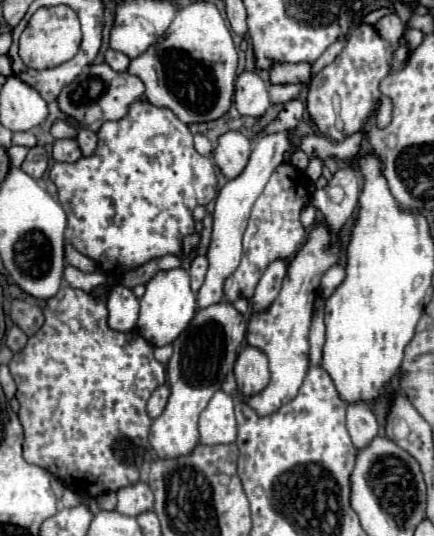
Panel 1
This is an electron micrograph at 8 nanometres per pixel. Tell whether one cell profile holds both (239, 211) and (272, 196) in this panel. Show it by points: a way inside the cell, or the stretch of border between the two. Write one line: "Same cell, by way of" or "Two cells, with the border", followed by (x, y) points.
Two cells, with the border (238, 266), (241, 262), (243, 233), (247, 228), (248, 218), (250, 217), (253, 205), (261, 196), (265, 185), (269, 182), (275, 169), (286, 160)

